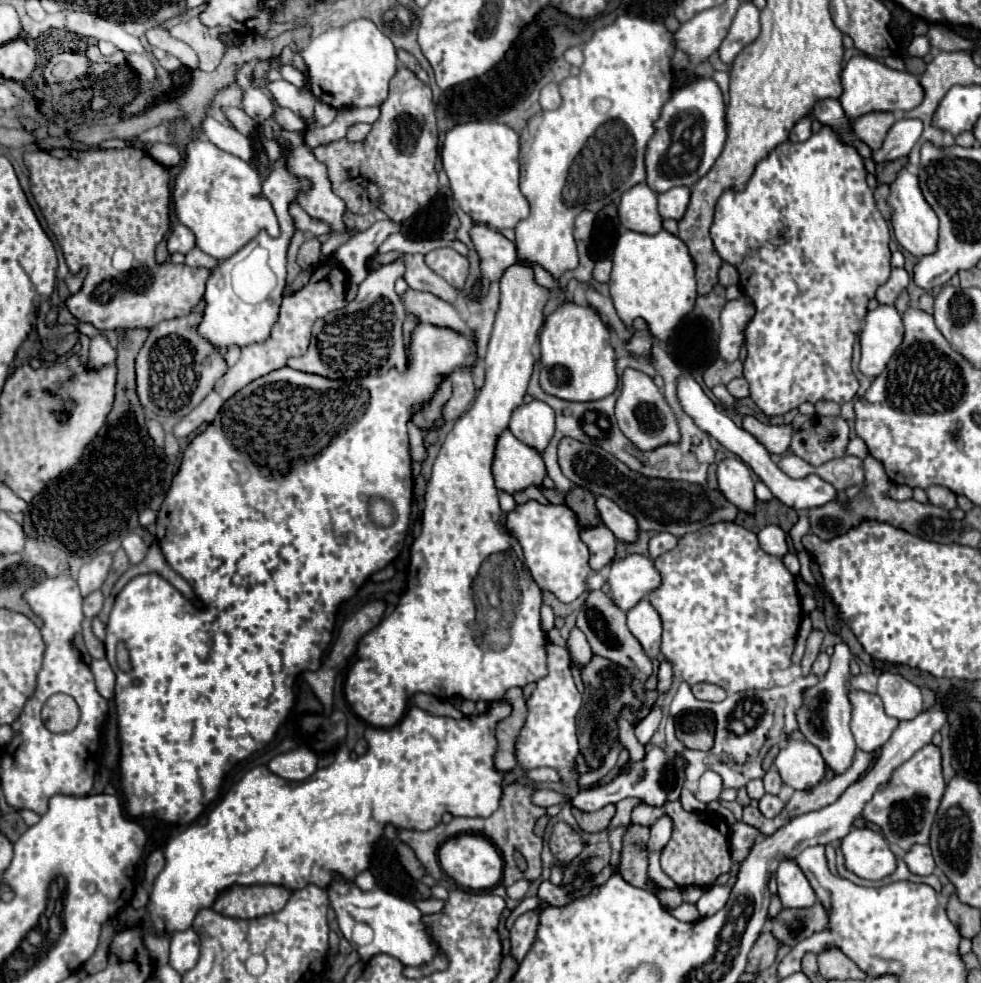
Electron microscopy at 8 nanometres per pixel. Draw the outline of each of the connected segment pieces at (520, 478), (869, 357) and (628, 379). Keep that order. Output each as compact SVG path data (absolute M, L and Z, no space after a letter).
M503 430L497 436L491 470L495 476L495 486L509 494L531 484L541 486L545 476L541 452L517 440L509 430Z
M877 306L865 318L861 332L861 362L859 370L875 378L879 376L889 358L895 354L903 340L903 322L895 306Z
M627 368L623 372L621 382L623 382L623 386L621 386L621 394L617 398L617 406L615 406L615 416L617 416L621 432L641 450L653 450L661 444L677 442L679 440L677 420L673 416L671 408L667 406L663 394L659 392L659 388L653 384L653 380L643 372Z

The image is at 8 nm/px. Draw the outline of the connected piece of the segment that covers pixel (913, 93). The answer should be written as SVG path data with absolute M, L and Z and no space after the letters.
M857 54L853 56L841 74L843 82L843 94L839 98L847 118L853 122L857 116L863 116L865 112L909 112L915 106L923 102L923 86L919 84L917 76L905 72L905 70L893 70L885 64L877 62L875 58Z

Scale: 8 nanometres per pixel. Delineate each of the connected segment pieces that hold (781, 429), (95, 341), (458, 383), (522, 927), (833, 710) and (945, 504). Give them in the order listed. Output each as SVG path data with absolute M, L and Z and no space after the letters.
M745 416L743 418L743 428L751 432L771 454L785 454L791 442L793 426L783 424L783 426L771 426L759 422L755 416Z
M97 334L91 338L91 350L89 350L89 368L101 368L105 364L115 362L115 348L109 344L105 334Z
M471 370L453 372L453 396L451 402L445 406L445 422L451 422L463 414L475 400L475 386L471 378Z
M539 910L521 914L511 928L511 954L519 962L523 960L525 952L529 952L529 948L533 944L533 936L537 932L537 916L539 916Z
M835 644L835 652L831 656L831 666L827 674L811 688L803 692L803 704L797 710L797 722L799 722L799 732L803 734L805 740L809 740L813 746L819 748L825 764L837 774L845 772L849 764L853 762L855 756L855 740L853 734L849 732L849 720L851 720L851 704L849 704L849 686L847 680L851 676L849 672L849 660L851 652L847 644Z
M929 486L929 488L925 488L925 492L927 492L927 498L929 498L931 504L941 506L941 508L945 508L945 510L957 508L957 498L955 498L955 494L953 494L949 488Z

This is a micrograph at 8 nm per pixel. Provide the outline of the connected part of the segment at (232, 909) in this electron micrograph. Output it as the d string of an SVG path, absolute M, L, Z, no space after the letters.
M233 886L225 890L213 910L231 918L259 918L265 914L279 912L291 896L289 888L283 886Z

